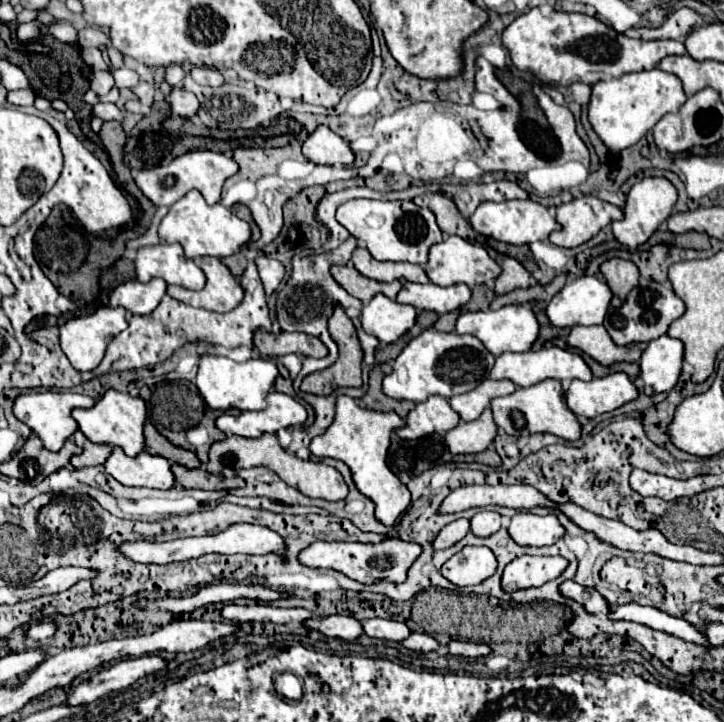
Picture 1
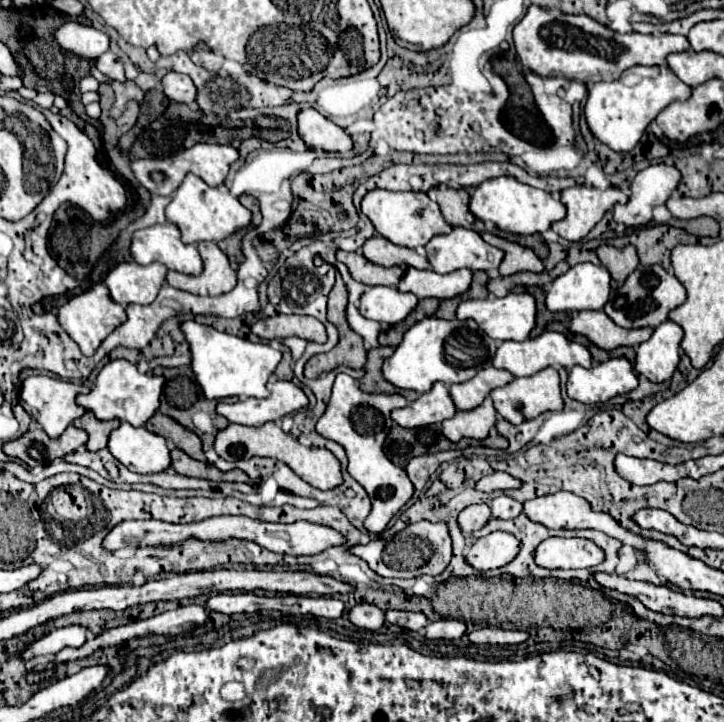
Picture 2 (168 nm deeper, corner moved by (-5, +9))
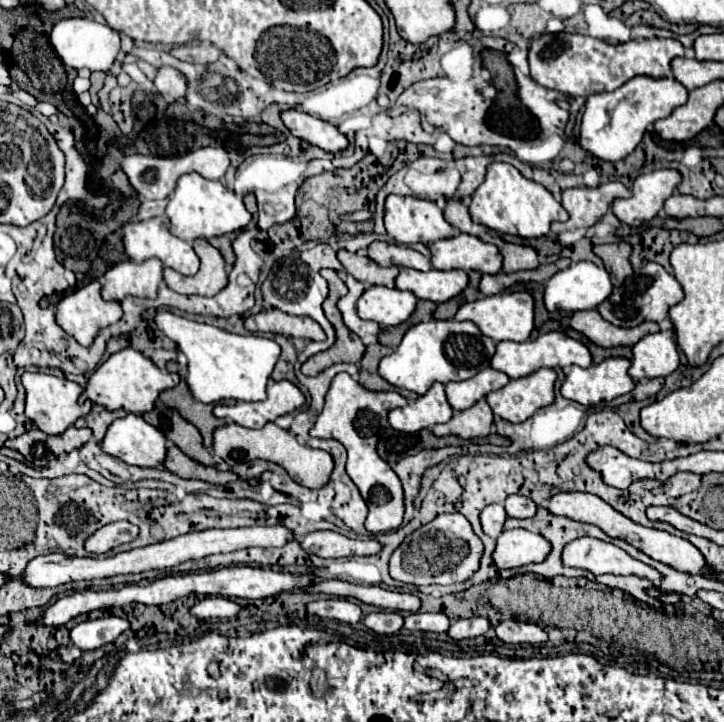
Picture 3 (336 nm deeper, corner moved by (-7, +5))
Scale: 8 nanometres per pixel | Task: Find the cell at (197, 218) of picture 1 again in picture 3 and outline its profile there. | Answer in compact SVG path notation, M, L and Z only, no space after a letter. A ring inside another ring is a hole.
M197 172L185 174L177 180L177 186L169 196L167 216L171 220L171 234L185 242L193 242L195 238L209 240L213 236L241 230L251 222L251 212L233 190L229 190L221 180L207 180Z

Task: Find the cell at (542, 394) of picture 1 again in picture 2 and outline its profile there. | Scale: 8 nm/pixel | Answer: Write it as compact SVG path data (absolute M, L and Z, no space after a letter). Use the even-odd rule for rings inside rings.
M545 368L533 376L527 378L513 378L513 382L495 388L491 392L493 406L495 410L509 420L511 424L521 424L525 420L533 420L543 412L553 412L553 410L563 410L563 398L561 398L561 388L559 388L559 372L555 368Z

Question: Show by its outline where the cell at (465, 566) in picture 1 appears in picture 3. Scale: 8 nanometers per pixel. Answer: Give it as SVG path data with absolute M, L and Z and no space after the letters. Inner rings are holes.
M515 528L505 530L497 538L497 550L493 554L493 560L497 568L519 568L527 564L543 562L551 552L551 542L543 538L541 534Z

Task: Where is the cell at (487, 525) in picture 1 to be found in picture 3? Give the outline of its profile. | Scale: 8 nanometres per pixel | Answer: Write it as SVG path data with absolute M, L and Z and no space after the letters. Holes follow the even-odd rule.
M513 494L505 500L505 510L513 518L533 518L537 514L537 504L521 494Z

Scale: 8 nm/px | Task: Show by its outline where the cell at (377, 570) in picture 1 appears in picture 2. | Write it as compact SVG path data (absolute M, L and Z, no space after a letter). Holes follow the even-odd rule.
M423 520L423 522L417 522L417 524L409 524L407 528L403 528L395 536L389 536L389 540L377 538L377 540L371 540L369 544L349 546L349 552L353 556L363 558L369 564L369 568L373 572L377 572L379 576L389 576L389 578L415 578L415 576L421 576L421 574L437 576L449 564L451 536L447 532L445 522L433 524L433 522Z

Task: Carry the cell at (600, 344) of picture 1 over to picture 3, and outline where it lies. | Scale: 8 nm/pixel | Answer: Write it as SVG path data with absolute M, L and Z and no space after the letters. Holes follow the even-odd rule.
M597 310L575 312L571 316L571 328L581 332L591 342L595 342L597 346L603 346L603 348L633 346L645 334L659 330L659 326L655 322L641 322L641 326L635 326L635 328L619 328L619 326L605 322Z

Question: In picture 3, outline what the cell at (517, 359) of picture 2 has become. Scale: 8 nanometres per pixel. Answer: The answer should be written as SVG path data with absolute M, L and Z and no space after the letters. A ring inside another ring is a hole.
M547 332L541 334L537 340L527 340L527 342L497 342L497 350L491 358L491 366L495 370L505 372L509 378L523 378L539 368L565 368L573 364L581 368L589 368L591 354L583 342L573 340L563 332Z

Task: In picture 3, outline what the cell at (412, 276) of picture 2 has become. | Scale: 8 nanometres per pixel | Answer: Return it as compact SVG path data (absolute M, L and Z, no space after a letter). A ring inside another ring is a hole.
M401 268L395 278L395 286L399 290L409 290L421 300L431 300L435 304L447 302L455 298L467 286L467 274L463 270L427 270L419 272L413 268Z

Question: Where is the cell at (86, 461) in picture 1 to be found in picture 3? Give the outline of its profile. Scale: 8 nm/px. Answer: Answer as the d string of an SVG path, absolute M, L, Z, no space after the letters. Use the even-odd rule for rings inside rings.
M93 404L91 412L85 416L85 426L91 428L95 440L101 442L103 436L105 436L105 432L107 432L107 428L109 428L109 424L113 420L117 420L117 418L123 418L123 416L127 416L125 410L105 410L103 406Z

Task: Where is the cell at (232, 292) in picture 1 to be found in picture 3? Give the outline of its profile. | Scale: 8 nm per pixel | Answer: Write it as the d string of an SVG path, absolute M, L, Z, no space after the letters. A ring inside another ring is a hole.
M197 238L193 248L201 260L201 268L195 276L183 276L171 268L163 270L163 278L167 286L179 294L197 294L197 296L215 296L219 290L227 286L225 262L205 238Z

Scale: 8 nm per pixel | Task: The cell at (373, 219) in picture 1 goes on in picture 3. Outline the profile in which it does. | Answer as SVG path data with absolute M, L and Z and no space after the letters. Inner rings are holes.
M389 196L387 198L387 202L385 202L385 228L387 228L387 234L397 244L415 244L415 242L431 244L441 238L453 238L459 234L457 228L453 228L451 224L445 222L443 212L435 202L415 198L415 196Z

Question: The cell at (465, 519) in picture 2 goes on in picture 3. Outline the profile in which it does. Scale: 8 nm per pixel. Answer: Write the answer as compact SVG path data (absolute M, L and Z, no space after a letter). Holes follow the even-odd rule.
M489 504L489 506L481 512L483 530L485 530L491 538L497 538L497 536L503 532L505 520L507 520L507 514L505 514L505 506L503 506L503 504Z

